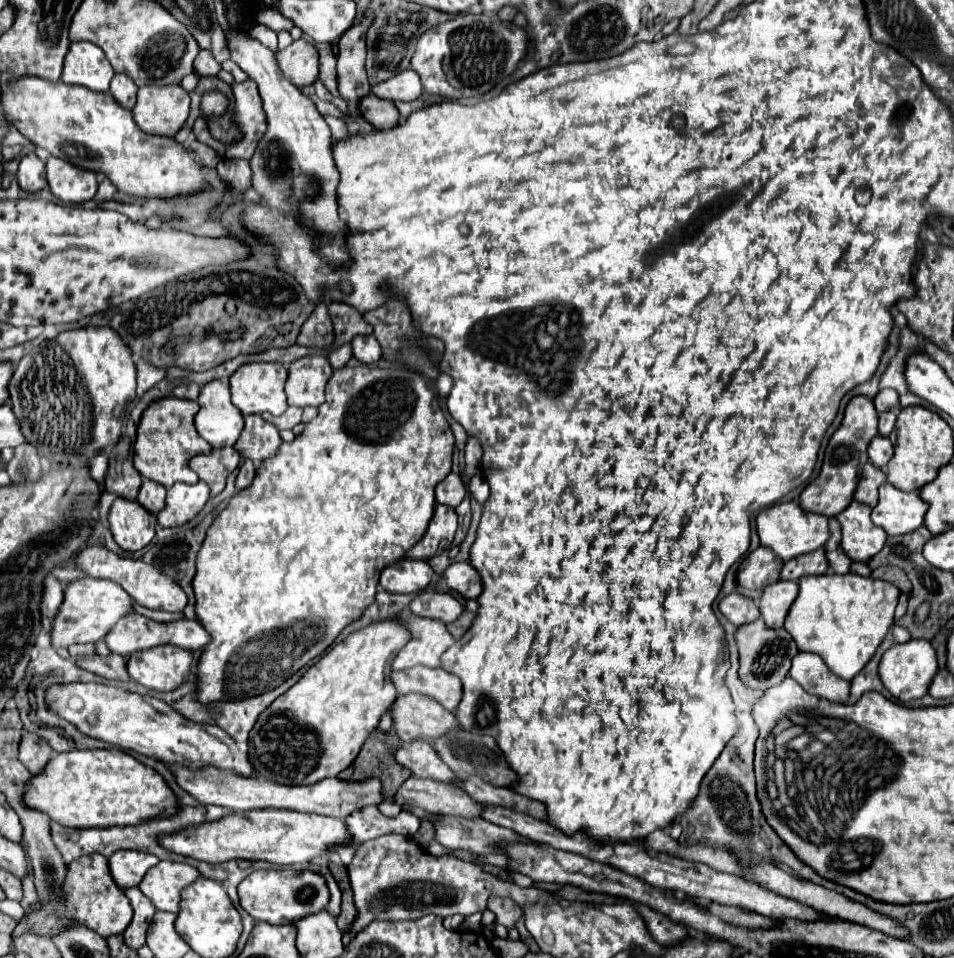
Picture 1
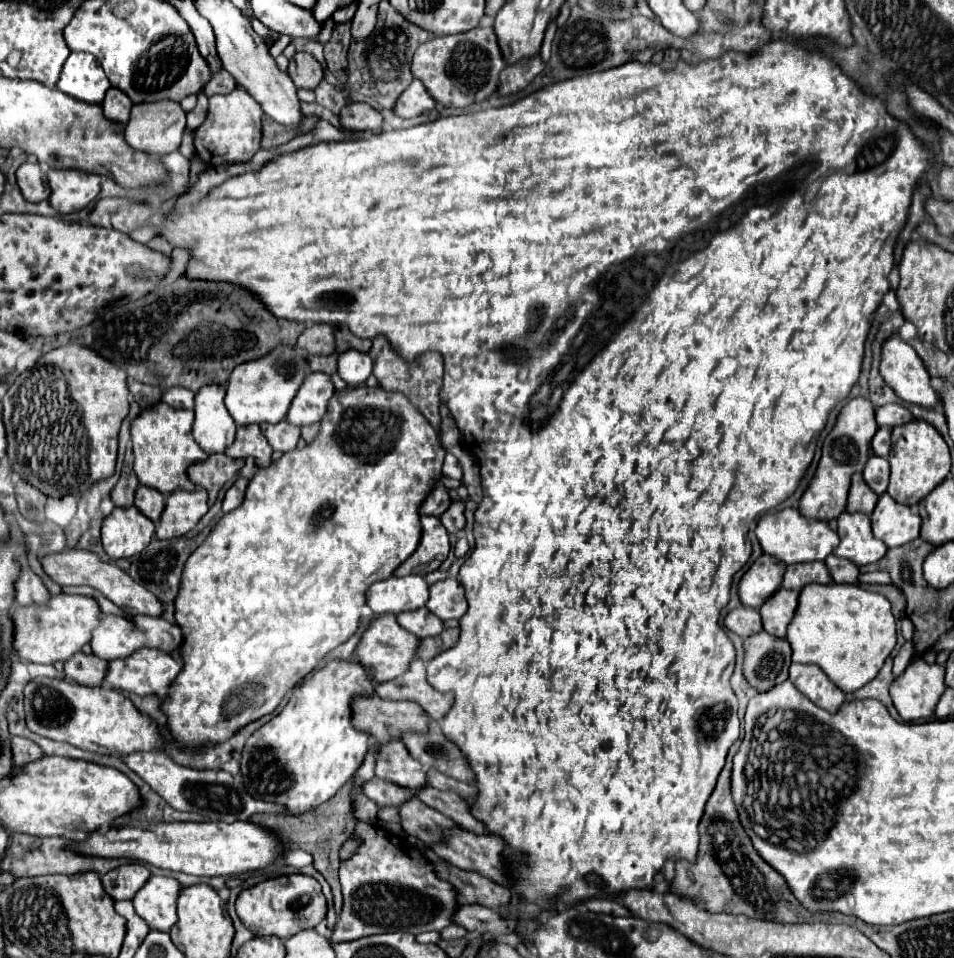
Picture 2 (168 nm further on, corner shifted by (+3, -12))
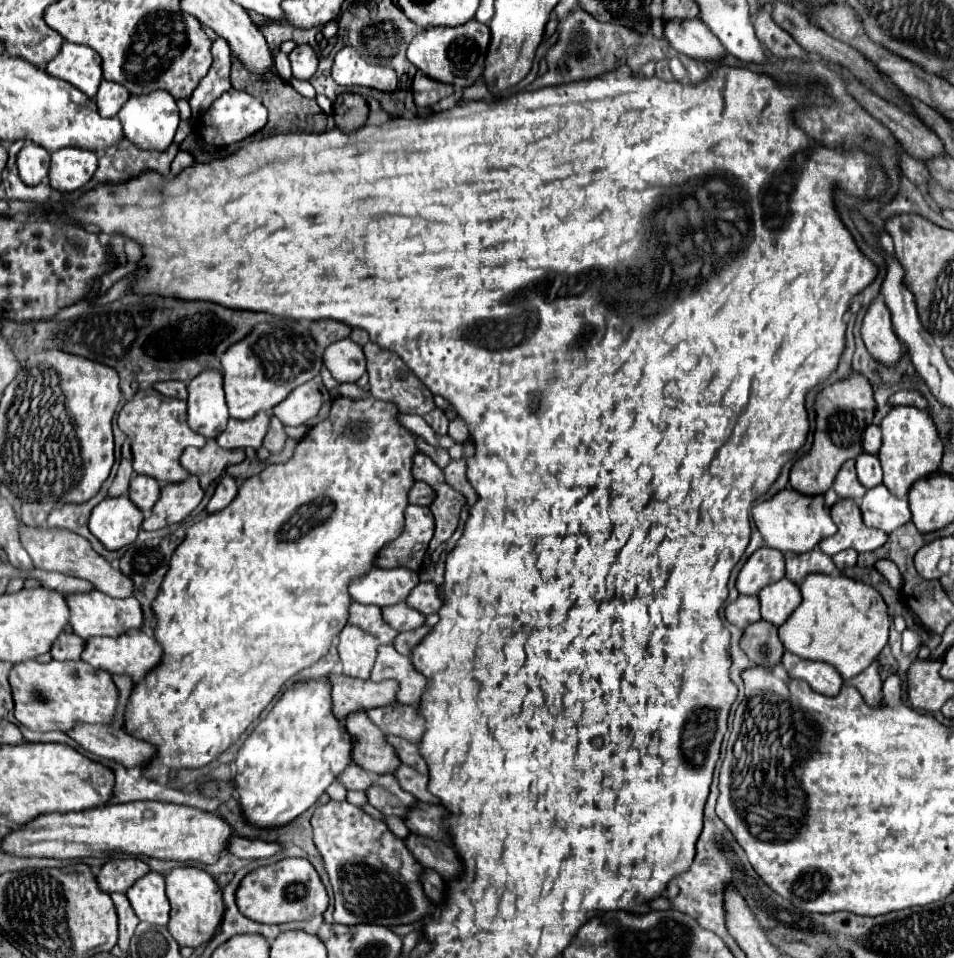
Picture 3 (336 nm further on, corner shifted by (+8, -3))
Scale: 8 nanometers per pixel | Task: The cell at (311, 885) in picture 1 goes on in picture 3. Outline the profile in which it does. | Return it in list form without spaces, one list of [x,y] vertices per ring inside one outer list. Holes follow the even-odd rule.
[[[286,857],[274,865],[260,867],[248,873],[238,891],[236,903],[242,915],[252,921],[278,925],[288,921],[304,921],[314,915],[322,915],[328,907],[328,893],[314,869],[314,865],[304,857]]]

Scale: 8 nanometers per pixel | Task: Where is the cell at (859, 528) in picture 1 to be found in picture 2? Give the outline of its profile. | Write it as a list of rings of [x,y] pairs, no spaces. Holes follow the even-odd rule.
[[[843,512],[837,522],[837,534],[841,538],[841,544],[835,548],[835,556],[847,558],[857,566],[873,564],[885,556],[887,546],[871,534],[871,520],[867,514]]]

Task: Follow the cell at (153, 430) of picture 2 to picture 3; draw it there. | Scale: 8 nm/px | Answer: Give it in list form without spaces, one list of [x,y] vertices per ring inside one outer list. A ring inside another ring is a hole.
[[[140,389],[136,395],[124,403],[118,413],[118,427],[132,441],[134,471],[140,475],[150,475],[160,483],[184,481],[188,477],[186,469],[180,465],[180,455],[188,445],[202,447],[206,439],[194,433],[186,423],[186,401],[166,397],[156,389]]]

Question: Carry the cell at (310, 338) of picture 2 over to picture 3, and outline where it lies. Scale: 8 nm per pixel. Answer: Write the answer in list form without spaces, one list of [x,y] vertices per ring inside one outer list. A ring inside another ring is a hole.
[[[324,319],[324,321],[314,321],[310,325],[310,333],[314,337],[314,341],[320,347],[328,347],[332,341],[340,341],[346,339],[350,335],[350,327],[340,323],[340,321],[332,321],[332,319]]]

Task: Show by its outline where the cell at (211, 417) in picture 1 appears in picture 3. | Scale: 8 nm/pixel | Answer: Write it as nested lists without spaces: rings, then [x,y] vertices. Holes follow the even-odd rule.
[[[204,369],[188,385],[188,425],[206,439],[218,437],[228,423],[228,407],[222,389],[222,373]]]

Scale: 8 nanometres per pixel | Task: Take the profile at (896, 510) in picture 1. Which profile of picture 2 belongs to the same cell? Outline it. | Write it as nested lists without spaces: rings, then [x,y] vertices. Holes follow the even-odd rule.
[[[883,494],[871,514],[871,526],[875,538],[895,548],[911,542],[911,538],[919,538],[921,516],[913,508],[895,502],[889,494]]]

